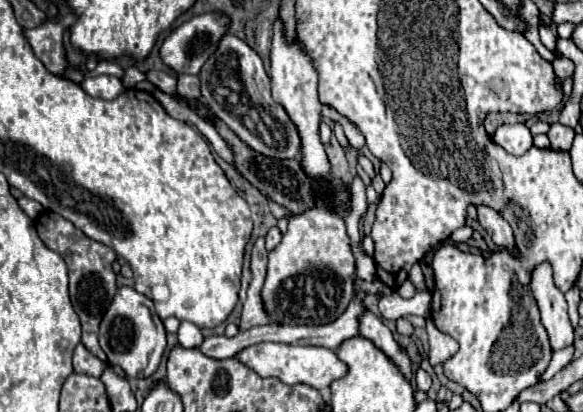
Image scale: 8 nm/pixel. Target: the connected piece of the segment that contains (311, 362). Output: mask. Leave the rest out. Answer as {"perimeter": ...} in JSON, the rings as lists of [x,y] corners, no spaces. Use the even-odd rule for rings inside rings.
{"perimeter":[[[258,343],[244,349],[236,359],[254,369],[262,377],[278,377],[282,383],[304,383],[314,389],[326,389],[334,379],[340,379],[348,373],[348,365],[338,359],[338,355],[326,347],[308,347],[308,345],[286,345],[286,343]]]}

